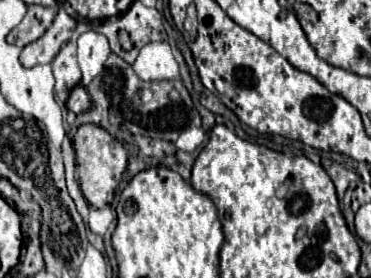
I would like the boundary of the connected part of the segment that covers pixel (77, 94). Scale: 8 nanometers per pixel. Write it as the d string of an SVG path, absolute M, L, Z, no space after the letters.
M76 85L72 91L70 91L70 97L66 101L66 107L74 113L84 113L88 107L90 107L90 97L86 93L86 89L82 85Z

